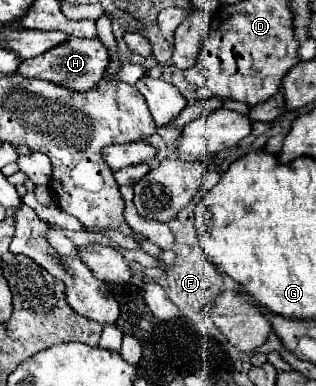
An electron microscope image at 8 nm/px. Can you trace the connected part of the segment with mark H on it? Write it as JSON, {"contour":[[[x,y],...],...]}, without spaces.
{"contour":[[[71,38],[69,42],[55,46],[41,56],[35,56],[31,60],[23,60],[23,64],[19,66],[19,74],[27,76],[27,78],[49,80],[49,82],[55,82],[55,84],[65,86],[69,90],[85,92],[85,90],[93,88],[103,78],[107,64],[109,64],[109,54],[107,54],[107,48],[99,40]]]}

